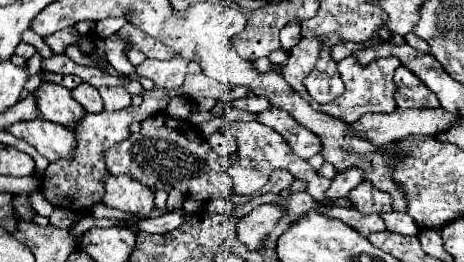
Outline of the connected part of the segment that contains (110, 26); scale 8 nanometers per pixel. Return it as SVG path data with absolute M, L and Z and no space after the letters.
M125 17L106 18L96 23L95 33L101 38L107 38L118 32L125 24Z

